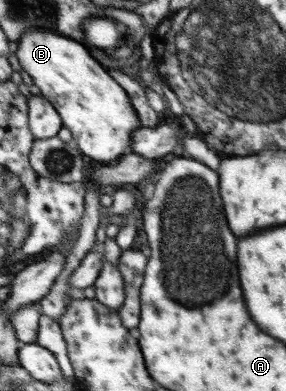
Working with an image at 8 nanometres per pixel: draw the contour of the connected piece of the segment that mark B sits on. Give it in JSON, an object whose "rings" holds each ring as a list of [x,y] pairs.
{"rings":[[[34,23],[17,42],[16,56],[23,70],[51,101],[62,117],[62,126],[71,131],[73,142],[89,161],[113,163],[132,152],[133,132],[141,127],[139,115],[129,94],[93,60],[83,44],[57,31],[37,30]]]}

